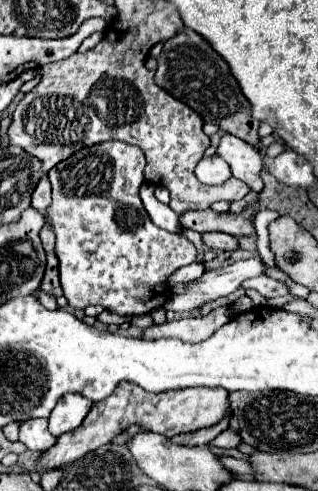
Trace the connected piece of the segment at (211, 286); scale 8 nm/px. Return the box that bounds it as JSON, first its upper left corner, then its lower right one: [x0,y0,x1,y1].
[165,258,265,312]

